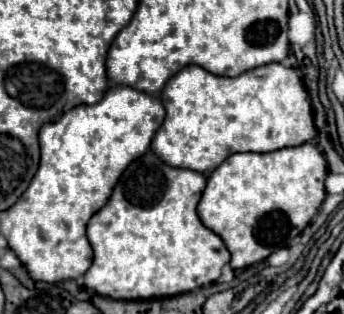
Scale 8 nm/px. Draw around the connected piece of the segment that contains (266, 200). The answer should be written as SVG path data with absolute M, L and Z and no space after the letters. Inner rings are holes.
M314 143L286 147L272 153L234 153L210 173L202 199L198 203L198 217L210 231L222 237L226 249L230 251L232 269L250 267L254 263L264 261L276 249L286 247L284 237L292 239L302 233L302 229L310 223L310 219L316 215L318 207L326 197L326 173L326 159Z

